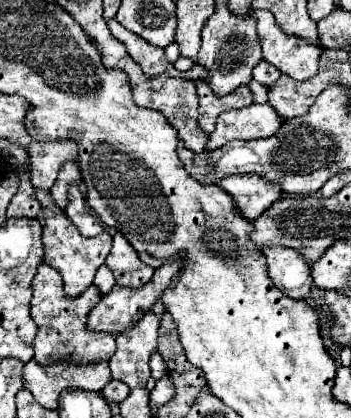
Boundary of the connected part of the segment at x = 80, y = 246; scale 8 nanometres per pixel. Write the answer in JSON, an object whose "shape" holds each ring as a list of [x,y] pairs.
{"shape":[[[34,189],[34,199],[38,199],[38,203],[42,205],[42,215],[44,215],[44,233],[42,233],[44,263],[54,267],[62,275],[64,293],[68,297],[78,297],[78,293],[86,291],[92,285],[92,279],[94,279],[98,267],[108,257],[110,247],[112,247],[112,235],[108,231],[102,231],[100,235],[86,239],[78,233],[78,229],[64,215],[64,211],[58,209],[58,205],[54,205],[54,199],[50,197],[50,193],[46,193],[42,189]]]}

